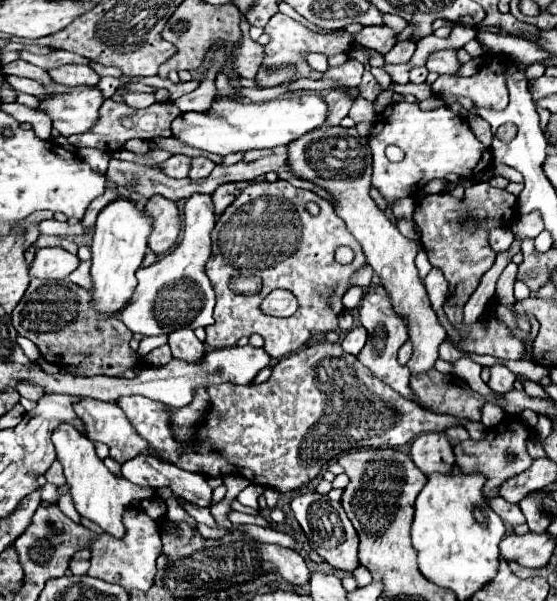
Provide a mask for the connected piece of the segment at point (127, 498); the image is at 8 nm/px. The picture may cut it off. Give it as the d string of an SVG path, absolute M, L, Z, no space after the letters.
M60 424L52 436L52 442L56 446L60 464L64 466L64 476L66 482L70 484L76 510L88 520L100 524L108 534L120 538L124 534L124 526L122 526L124 508L128 508L136 496L148 496L148 494L142 492L142 488L132 484L130 480L124 480L124 476L110 472L104 460L98 458L94 442L84 432L76 432L72 424Z

